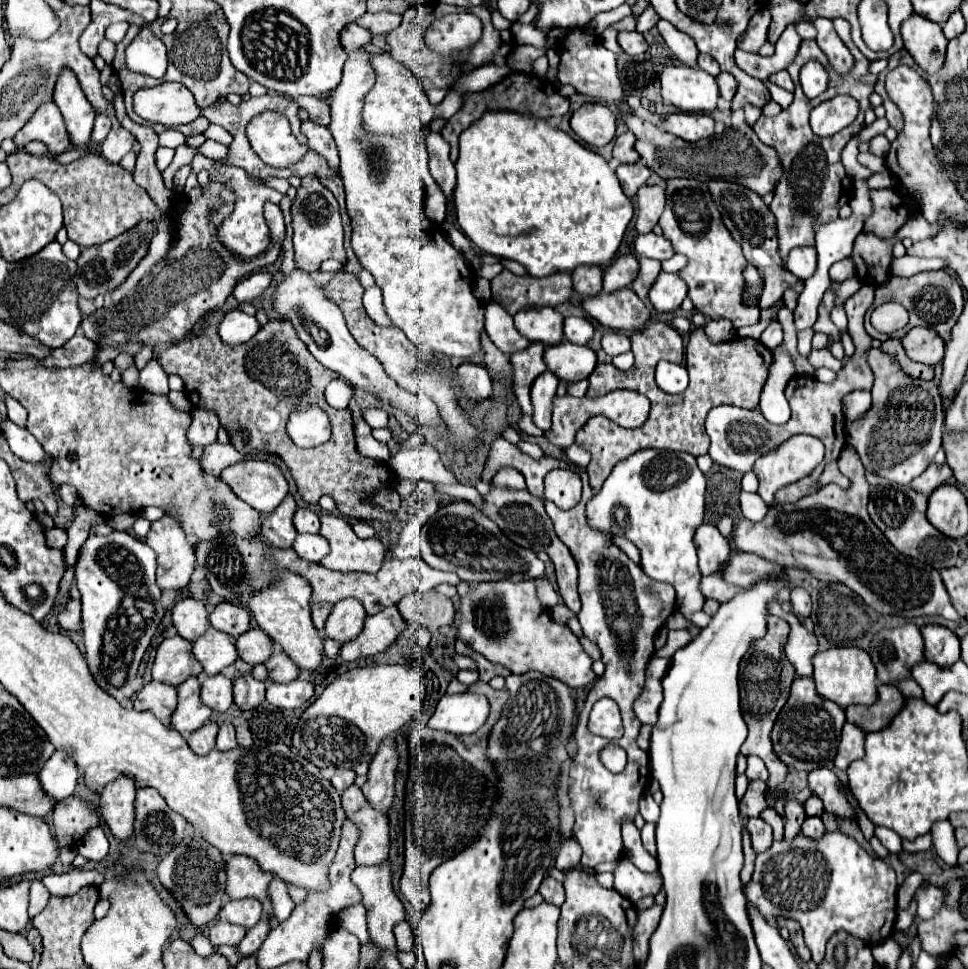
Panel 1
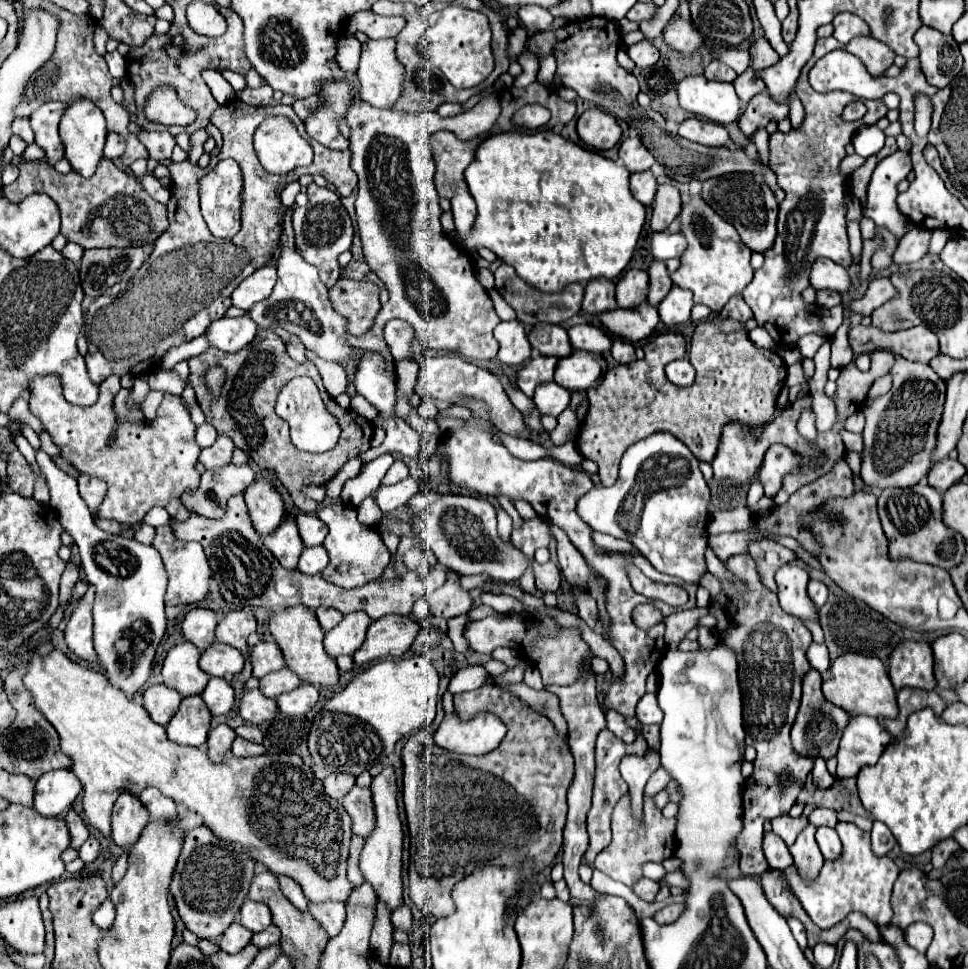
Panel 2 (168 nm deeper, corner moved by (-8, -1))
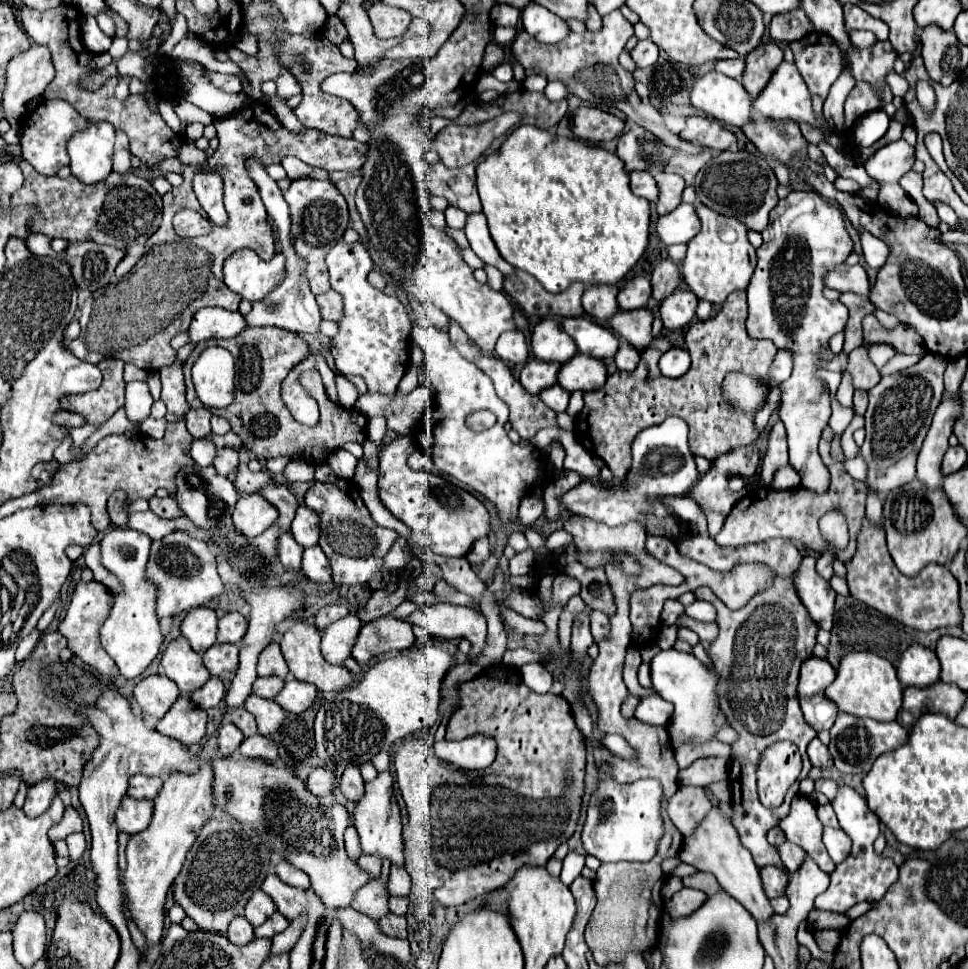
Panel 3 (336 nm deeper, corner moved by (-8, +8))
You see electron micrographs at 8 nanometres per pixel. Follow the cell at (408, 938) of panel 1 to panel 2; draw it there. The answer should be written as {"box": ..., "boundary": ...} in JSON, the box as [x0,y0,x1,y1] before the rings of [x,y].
{"box":[391,904,413,932],"boundary":[[[401,904],[399,908],[395,908],[395,910],[391,912],[391,922],[393,922],[395,928],[403,928],[405,932],[409,932],[409,930],[411,930],[411,924],[413,924],[411,910],[409,910],[405,904]]]}

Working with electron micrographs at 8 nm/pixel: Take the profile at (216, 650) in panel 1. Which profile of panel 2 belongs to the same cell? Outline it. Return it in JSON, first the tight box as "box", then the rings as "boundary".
{"box":[199,642,243,680],"boundary":[[[213,642],[199,658],[199,666],[207,676],[229,680],[243,670],[243,656],[239,650]]]}

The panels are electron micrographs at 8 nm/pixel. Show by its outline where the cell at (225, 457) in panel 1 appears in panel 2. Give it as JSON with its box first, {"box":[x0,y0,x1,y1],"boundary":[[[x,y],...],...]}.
{"box":[181,464,255,520],"boundary":[[[227,464],[227,468],[217,468],[215,472],[203,472],[199,488],[183,492],[181,500],[187,510],[217,520],[225,516],[227,500],[233,494],[243,492],[243,488],[247,488],[247,484],[253,484],[253,480],[255,472],[251,470],[251,466]]]}

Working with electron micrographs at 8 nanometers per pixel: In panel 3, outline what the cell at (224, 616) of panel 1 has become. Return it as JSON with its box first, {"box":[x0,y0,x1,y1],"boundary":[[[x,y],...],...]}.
{"box":[217,611,247,643],"boundary":[[[237,611],[225,613],[219,619],[217,641],[219,643],[237,643],[237,641],[243,639],[245,631],[247,631],[247,619],[241,613],[237,613]]]}

